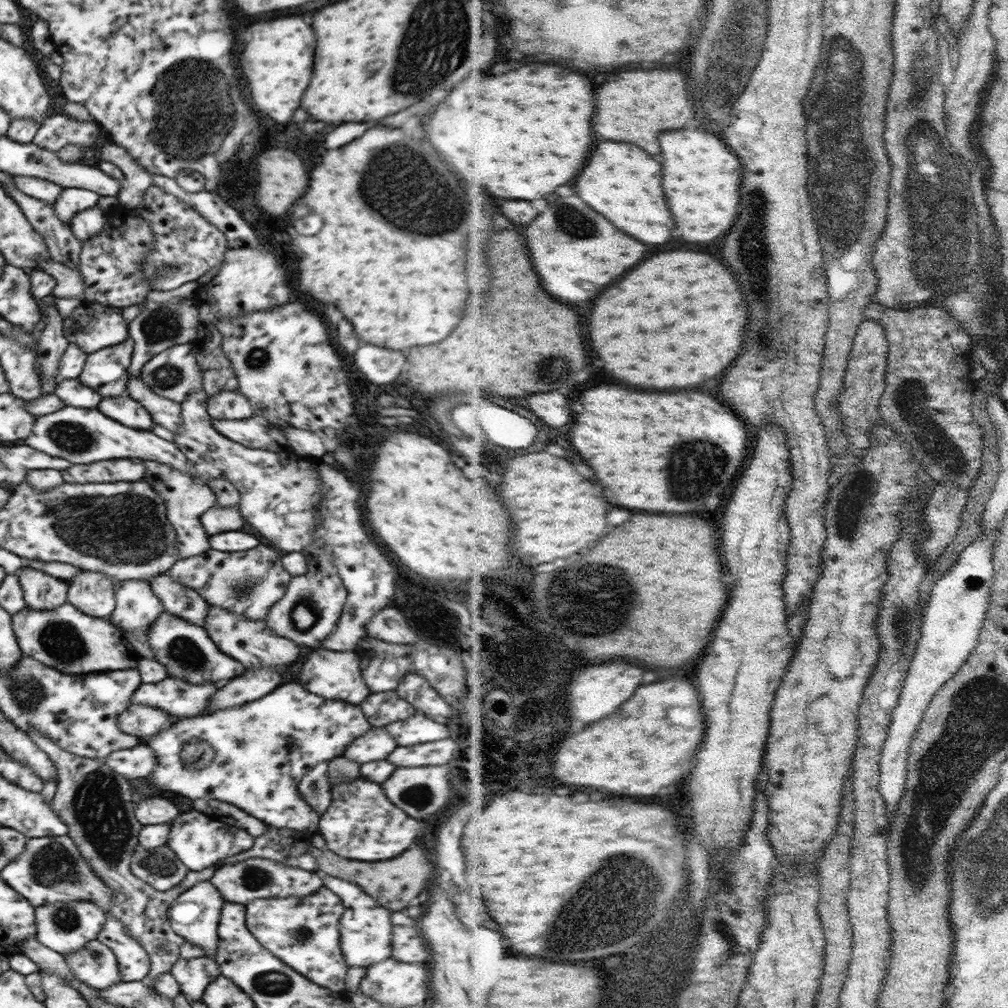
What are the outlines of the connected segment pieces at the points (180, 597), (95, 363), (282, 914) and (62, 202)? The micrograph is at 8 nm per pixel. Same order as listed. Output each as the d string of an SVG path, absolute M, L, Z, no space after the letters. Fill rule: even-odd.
M165 572L151 577L149 582L166 612L192 624L205 626L209 604L194 589L172 580Z
M129 336L120 344L88 354L79 381L103 397L125 394L132 353L133 340Z
M322 886L305 897L259 898L245 905L248 931L264 948L312 982L345 993L345 976L349 967L340 948L339 923L345 908L337 894Z
M63 188L53 205L55 215L64 223L71 224L75 214L90 207L96 207L100 200L97 193L80 188Z

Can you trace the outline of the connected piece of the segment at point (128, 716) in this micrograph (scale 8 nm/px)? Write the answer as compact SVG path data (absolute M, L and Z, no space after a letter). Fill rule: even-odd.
M132 704L118 716L118 728L130 736L149 737L166 725L166 712L146 704Z

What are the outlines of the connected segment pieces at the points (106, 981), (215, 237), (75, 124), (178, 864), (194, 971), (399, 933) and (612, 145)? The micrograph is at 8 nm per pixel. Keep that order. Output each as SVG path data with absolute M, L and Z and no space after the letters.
M98 939L90 941L79 951L64 953L63 957L71 972L87 987L105 989L124 981L115 954Z
M150 186L144 200L134 209L152 228L154 244L141 264L143 275L156 290L174 290L186 282L197 281L225 259L226 235L212 226L194 207L168 195L160 187Z
M67 114L47 117L31 140L36 146L54 152L75 144L84 149L100 144L100 126L95 121L78 121Z
M167 844L158 848L138 845L132 853L131 871L152 888L166 892L184 880L189 868Z
M179 958L169 970L189 1003L202 1000L206 987L221 975L214 958Z
M422 906L406 907L391 913L392 934L391 956L398 962L426 962L428 960L427 943L421 936L419 920L425 912Z
M600 142L590 166L586 166L578 180L580 196L590 202L598 212L606 214L620 230L634 234L648 244L666 244L676 230L676 218L668 206L664 192L662 164L644 148L628 142Z

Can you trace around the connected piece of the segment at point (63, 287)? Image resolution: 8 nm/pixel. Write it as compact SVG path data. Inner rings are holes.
M52 260L38 261L35 268L56 279L57 285L52 292L56 298L74 297L80 299L81 303L87 300L83 294L83 278L80 271L72 270Z

